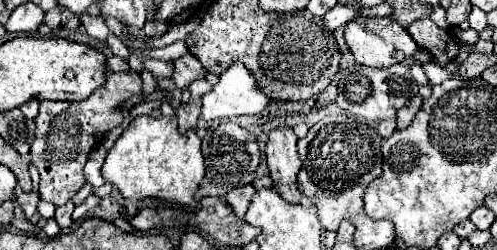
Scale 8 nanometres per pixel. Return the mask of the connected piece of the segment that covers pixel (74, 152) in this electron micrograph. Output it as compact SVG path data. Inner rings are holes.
M132 70L132 72L110 72L106 84L82 102L40 102L40 114L36 118L36 136L30 148L30 162L40 172L40 198L42 200L52 202L56 206L64 206L84 186L86 180L84 180L82 168L86 164L88 152L98 144L98 140L108 130L116 128L122 122L122 112L116 110L116 106L138 94L142 94L142 78L138 72Z

